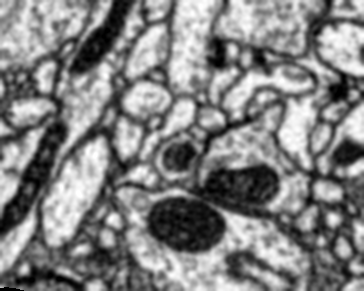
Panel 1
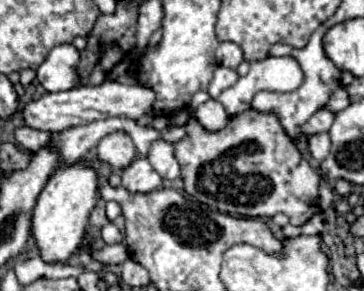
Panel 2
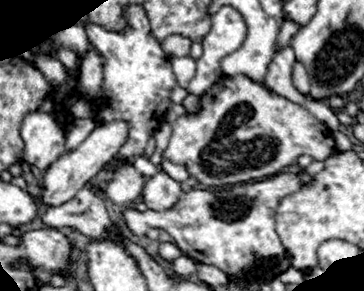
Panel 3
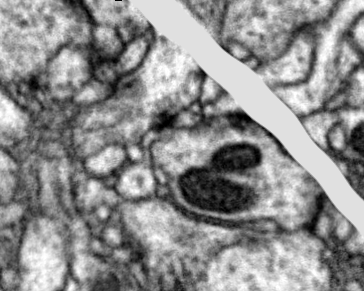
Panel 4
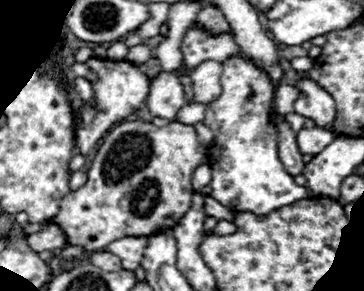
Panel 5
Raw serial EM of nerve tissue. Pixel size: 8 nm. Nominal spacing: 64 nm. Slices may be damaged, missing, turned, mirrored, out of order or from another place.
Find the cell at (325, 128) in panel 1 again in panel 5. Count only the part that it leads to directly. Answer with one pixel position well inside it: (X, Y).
(109, 262)

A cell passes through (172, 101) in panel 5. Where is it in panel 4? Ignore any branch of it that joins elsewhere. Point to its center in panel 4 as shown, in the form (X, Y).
(136, 181)

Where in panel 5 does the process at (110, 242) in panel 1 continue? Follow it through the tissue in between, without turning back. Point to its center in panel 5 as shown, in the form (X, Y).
(137, 55)

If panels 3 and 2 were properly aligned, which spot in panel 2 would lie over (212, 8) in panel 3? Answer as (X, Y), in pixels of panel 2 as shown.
(278, 47)

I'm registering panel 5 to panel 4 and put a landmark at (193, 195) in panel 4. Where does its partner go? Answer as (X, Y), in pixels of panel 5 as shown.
(129, 141)

